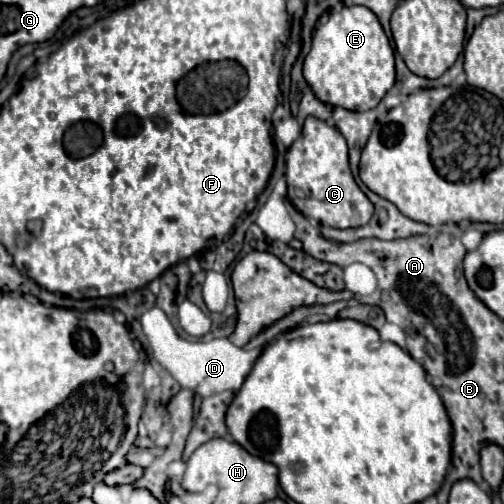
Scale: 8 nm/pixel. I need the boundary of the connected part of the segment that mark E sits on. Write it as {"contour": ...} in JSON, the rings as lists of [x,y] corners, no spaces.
{"contour":[[[362,5],[342,7],[340,11],[330,11],[318,19],[312,49],[304,61],[304,77],[308,85],[312,87],[314,95],[322,103],[340,105],[350,111],[368,111],[380,103],[380,99],[386,95],[386,91],[396,81],[396,69],[394,69],[394,49],[390,45],[390,39],[386,37],[378,17]]]}

